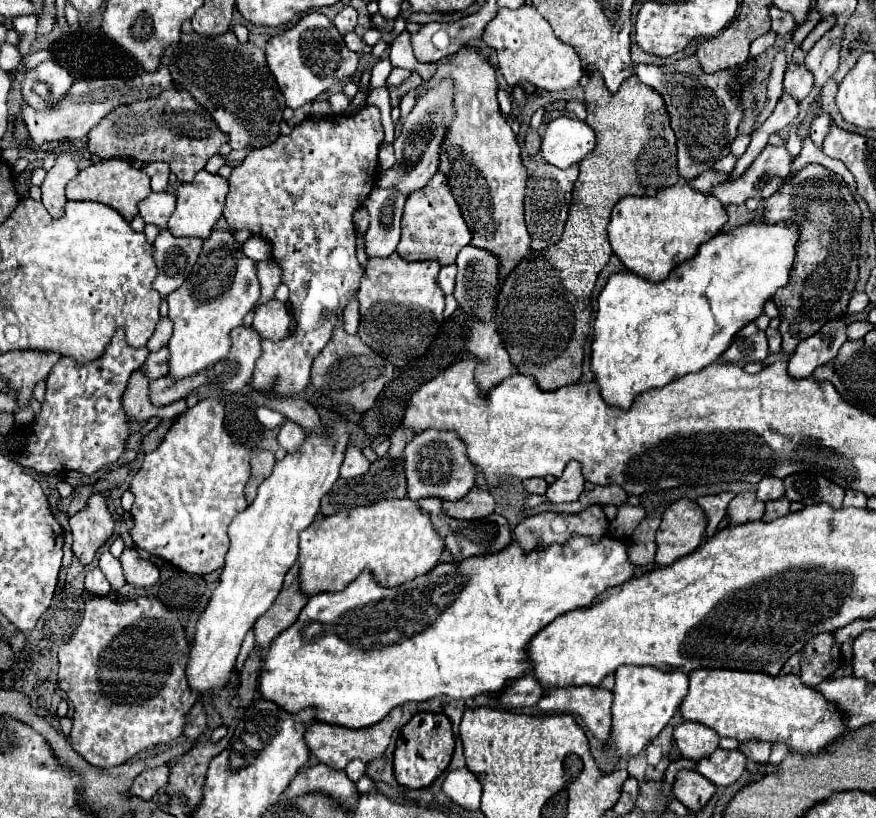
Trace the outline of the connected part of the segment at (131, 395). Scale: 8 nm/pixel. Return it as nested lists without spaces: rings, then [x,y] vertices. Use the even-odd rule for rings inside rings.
[[[143,368],[135,370],[131,374],[131,380],[127,384],[127,390],[123,394],[123,408],[127,416],[133,420],[149,420],[153,416],[159,418],[178,418],[185,410],[187,404],[184,399],[175,401],[170,407],[157,407],[149,402],[149,378],[145,376]]]

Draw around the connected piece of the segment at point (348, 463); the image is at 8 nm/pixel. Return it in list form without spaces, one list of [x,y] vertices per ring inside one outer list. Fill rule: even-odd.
[[[349,446],[345,452],[345,460],[341,464],[341,478],[357,478],[367,474],[369,470],[369,460],[363,456],[363,452],[355,446]]]

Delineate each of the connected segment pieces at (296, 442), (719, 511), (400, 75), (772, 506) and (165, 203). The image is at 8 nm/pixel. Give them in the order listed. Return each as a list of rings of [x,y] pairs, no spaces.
[[[285,420],[279,426],[277,440],[279,440],[279,446],[283,446],[287,452],[295,452],[295,450],[299,450],[299,446],[305,440],[305,430],[301,430],[301,426],[297,426],[297,422]]]
[[[723,492],[723,494],[717,494],[717,496],[701,496],[697,502],[699,506],[707,512],[707,536],[713,536],[719,528],[719,522],[723,520],[723,516],[727,514],[727,504],[731,502],[735,494],[733,492]]]
[[[393,68],[393,72],[387,78],[387,86],[399,86],[403,80],[407,80],[411,76],[411,70],[405,68]]]
[[[783,496],[783,498],[771,500],[771,502],[767,504],[763,518],[765,518],[765,522],[771,522],[771,520],[777,520],[777,518],[781,518],[781,516],[785,516],[785,514],[789,514],[789,500]]]
[[[151,192],[145,200],[139,202],[139,216],[145,224],[167,228],[167,218],[175,210],[175,196],[167,192]]]

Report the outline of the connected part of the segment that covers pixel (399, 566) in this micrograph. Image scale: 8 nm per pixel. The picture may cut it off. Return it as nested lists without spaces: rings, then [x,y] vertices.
[[[409,498],[379,500],[315,520],[301,532],[299,546],[301,590],[305,596],[343,590],[365,568],[369,568],[383,586],[393,588],[433,570],[445,550],[429,514]]]

